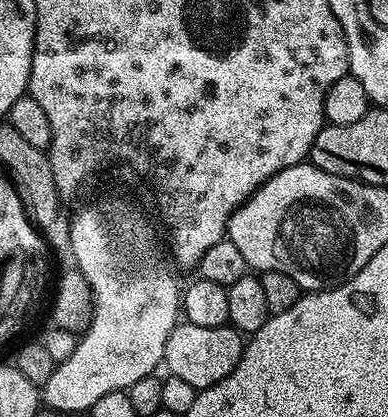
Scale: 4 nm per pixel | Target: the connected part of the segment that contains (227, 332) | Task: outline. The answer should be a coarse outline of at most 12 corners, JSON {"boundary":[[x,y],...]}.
{"boundary":[[184,320],[163,365],[199,392],[226,380],[244,354],[233,326]]}

